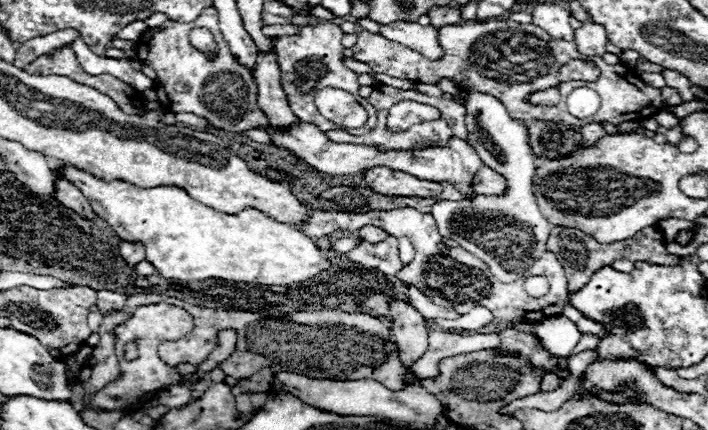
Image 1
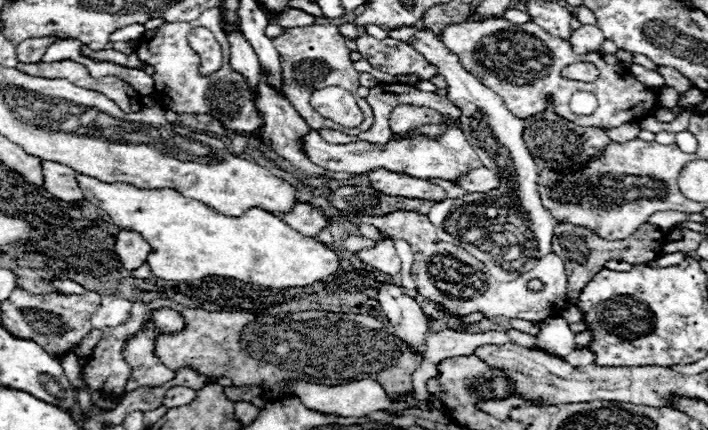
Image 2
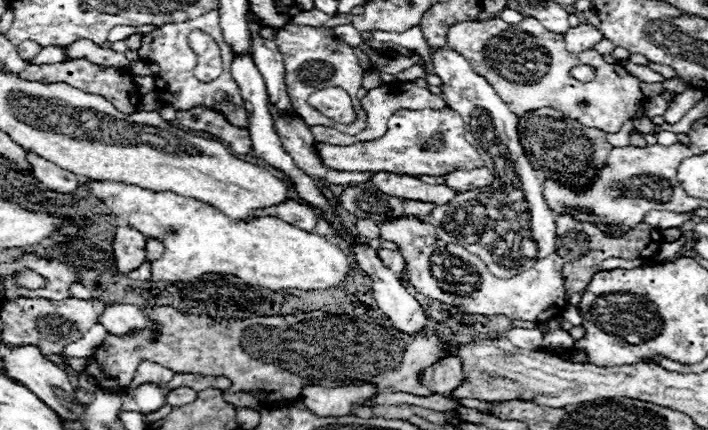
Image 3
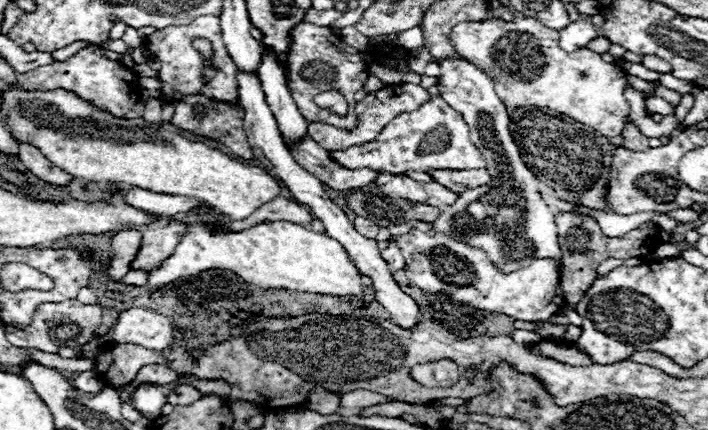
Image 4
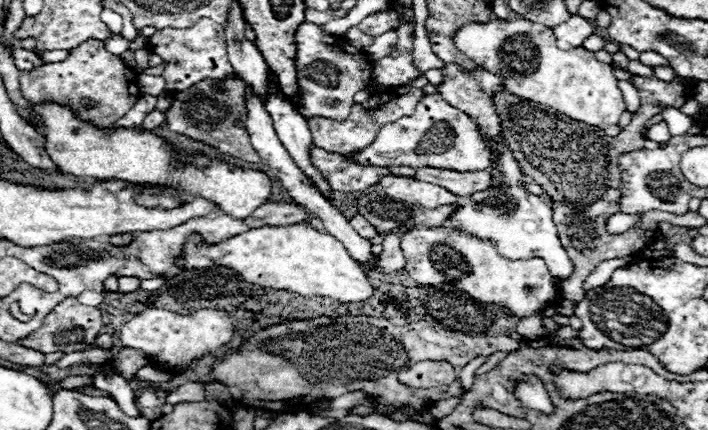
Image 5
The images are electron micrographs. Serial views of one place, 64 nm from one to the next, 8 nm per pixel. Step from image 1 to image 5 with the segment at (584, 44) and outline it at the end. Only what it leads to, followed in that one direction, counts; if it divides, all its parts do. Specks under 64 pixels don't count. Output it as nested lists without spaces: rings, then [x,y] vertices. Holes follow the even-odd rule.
[[[572,16],[568,22],[560,24],[554,28],[554,34],[556,34],[556,42],[562,50],[568,50],[568,48],[578,48],[582,46],[582,42],[594,34],[594,26],[582,18],[582,16]]]

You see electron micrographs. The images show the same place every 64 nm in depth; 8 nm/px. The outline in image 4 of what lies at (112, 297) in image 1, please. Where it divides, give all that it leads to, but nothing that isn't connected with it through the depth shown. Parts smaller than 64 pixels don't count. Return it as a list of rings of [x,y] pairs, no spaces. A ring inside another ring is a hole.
[[[142,308],[122,310],[106,336],[116,342],[142,344],[144,348],[162,350],[172,340],[172,322],[166,314],[148,312]]]

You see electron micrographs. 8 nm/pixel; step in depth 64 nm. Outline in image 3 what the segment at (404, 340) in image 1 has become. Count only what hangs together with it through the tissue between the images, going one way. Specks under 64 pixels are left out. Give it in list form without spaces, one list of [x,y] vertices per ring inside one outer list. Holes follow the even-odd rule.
[[[354,246],[354,252],[360,262],[360,268],[372,278],[372,290],[374,290],[374,300],[378,302],[378,308],[386,314],[386,318],[394,324],[394,328],[400,332],[408,332],[410,336],[420,334],[426,328],[426,316],[424,316],[424,310],[418,304],[418,300],[406,292],[406,288],[400,284],[400,280],[394,276],[394,272],[384,268],[384,264],[380,262],[380,258],[376,256],[374,250],[370,250],[368,246]]]

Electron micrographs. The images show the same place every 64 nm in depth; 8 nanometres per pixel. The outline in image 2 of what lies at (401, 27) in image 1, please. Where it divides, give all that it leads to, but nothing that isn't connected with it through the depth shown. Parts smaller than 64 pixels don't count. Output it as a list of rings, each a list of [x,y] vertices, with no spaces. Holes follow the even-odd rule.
[[[394,28],[388,30],[390,38],[408,42],[416,48],[430,64],[438,66],[440,74],[448,82],[448,100],[452,100],[462,110],[462,128],[468,144],[476,150],[482,164],[492,168],[500,176],[500,186],[488,194],[466,194],[456,200],[442,200],[428,212],[430,222],[436,226],[440,242],[452,242],[462,246],[472,256],[476,256],[488,272],[500,280],[508,282],[526,272],[528,260],[538,260],[552,252],[552,238],[556,220],[544,210],[538,194],[538,168],[532,154],[524,144],[524,120],[516,118],[504,104],[504,100],[478,82],[470,72],[466,72],[458,56],[448,52],[448,48],[438,40],[432,30],[426,28]]]

